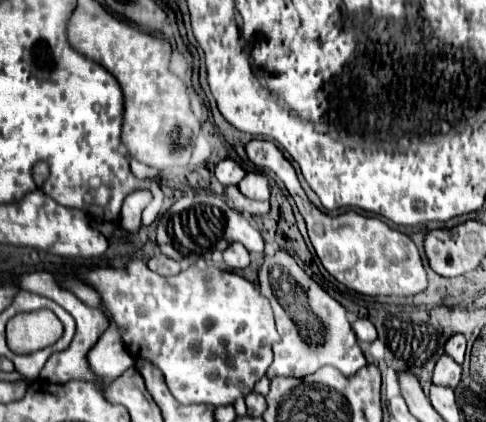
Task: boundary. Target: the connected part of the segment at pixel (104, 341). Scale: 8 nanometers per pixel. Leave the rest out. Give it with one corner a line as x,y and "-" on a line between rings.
102,304
100,310
106,314
110,326
108,326
108,330
102,334
102,338
98,340
98,344
90,350
88,362
90,362
92,370
94,370
98,376
112,380
112,378
120,376
124,370
128,370
128,368
134,364
134,358
132,358
130,352
126,350
124,340
122,340
122,334
120,334
120,330
118,330
114,318
110,316
110,312
106,310
104,304

